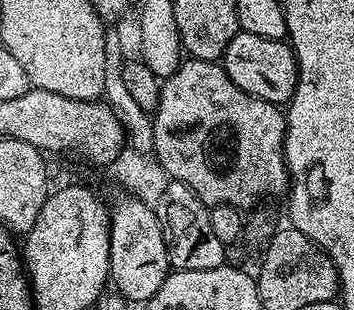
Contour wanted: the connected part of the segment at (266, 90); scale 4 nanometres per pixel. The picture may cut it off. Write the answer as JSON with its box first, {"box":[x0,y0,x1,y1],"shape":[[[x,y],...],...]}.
{"box":[221,32,299,104],"shape":[[[242,32],[233,36],[229,48],[225,48],[221,59],[223,71],[249,96],[257,96],[266,102],[286,104],[297,88],[299,69],[290,41],[265,40],[265,36],[253,36]]]}

